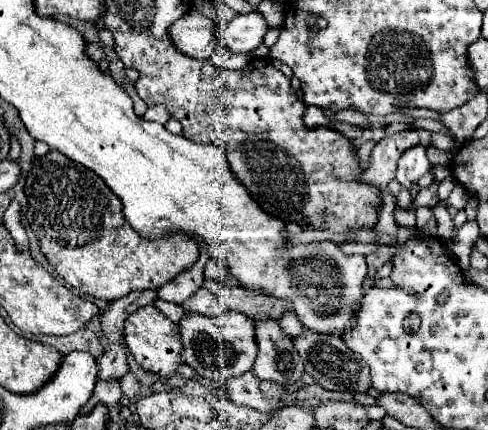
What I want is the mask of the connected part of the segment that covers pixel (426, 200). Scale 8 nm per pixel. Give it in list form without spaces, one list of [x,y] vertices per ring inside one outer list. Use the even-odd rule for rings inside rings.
[[[432,183],[428,189],[422,189],[422,191],[418,193],[418,197],[414,199],[414,207],[420,207],[420,205],[430,207],[430,209],[432,209],[432,207],[436,207],[436,205],[440,203],[436,189],[438,189],[438,183]]]

